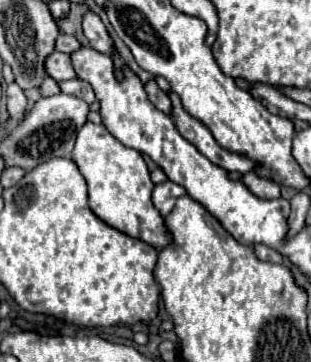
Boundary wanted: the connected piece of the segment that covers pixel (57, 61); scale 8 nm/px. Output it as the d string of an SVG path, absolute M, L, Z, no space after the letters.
M52 52L46 58L44 68L46 68L46 74L50 78L54 78L54 80L70 80L70 78L76 78L74 68L70 64L70 56L68 54L62 54L62 52Z

